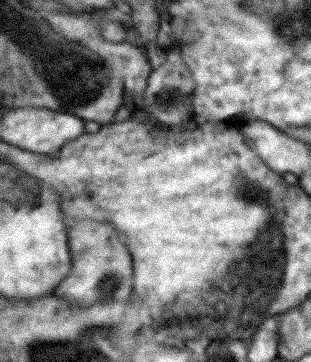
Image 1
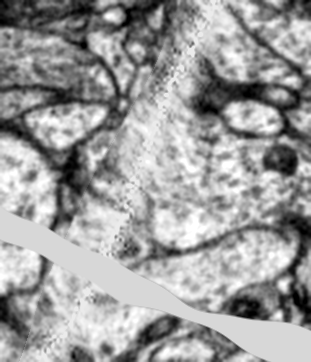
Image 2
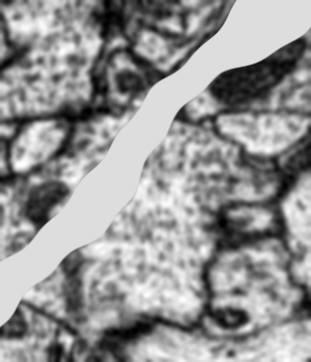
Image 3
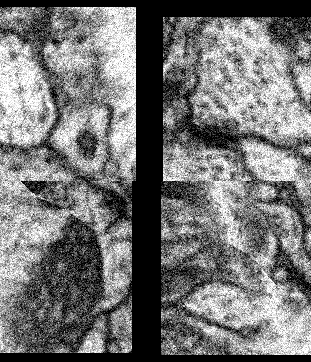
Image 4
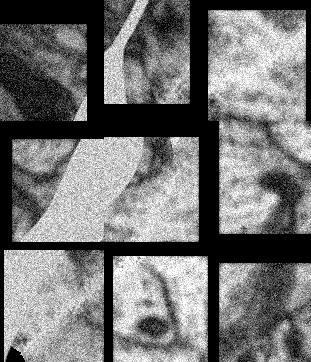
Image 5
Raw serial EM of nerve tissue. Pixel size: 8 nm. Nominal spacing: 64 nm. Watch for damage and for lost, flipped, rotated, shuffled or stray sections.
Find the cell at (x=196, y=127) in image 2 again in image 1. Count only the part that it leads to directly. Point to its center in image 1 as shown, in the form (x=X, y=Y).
(x=203, y=206)

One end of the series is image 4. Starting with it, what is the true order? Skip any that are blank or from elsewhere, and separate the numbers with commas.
4, 1, 5, 3, 2

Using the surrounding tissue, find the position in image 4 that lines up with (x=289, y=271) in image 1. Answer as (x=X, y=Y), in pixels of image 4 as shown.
(x=103, y=266)

